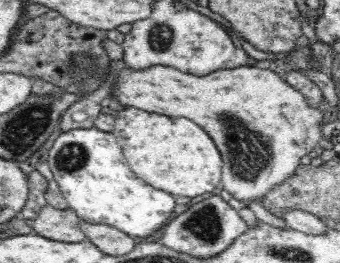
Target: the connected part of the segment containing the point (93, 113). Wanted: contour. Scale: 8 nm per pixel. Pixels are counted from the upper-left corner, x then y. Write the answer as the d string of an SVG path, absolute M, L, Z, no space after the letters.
M103 85L100 89L86 93L82 99L74 102L60 118L62 132L70 132L74 129L94 128L95 119L101 114L100 103L106 93L110 93L110 85Z

